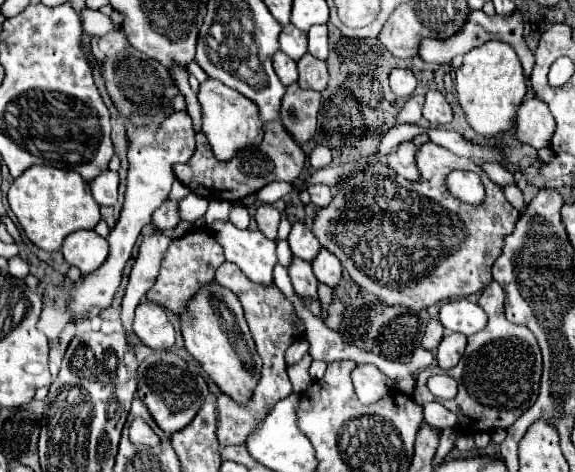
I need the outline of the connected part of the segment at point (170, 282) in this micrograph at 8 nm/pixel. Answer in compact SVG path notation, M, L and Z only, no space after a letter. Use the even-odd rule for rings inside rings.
M192 228L184 238L176 238L162 262L160 274L156 278L156 284L150 288L146 298L158 306L168 308L176 316L182 316L188 310L188 302L196 296L198 290L202 290L206 284L214 282L214 272L224 262L224 250L220 242L212 234L208 234L206 228Z

